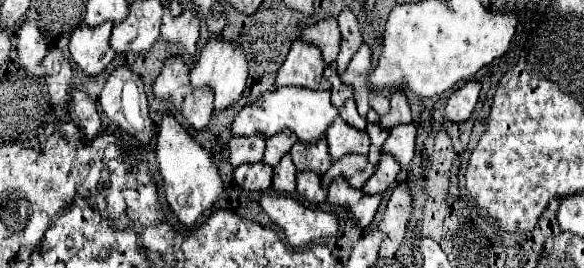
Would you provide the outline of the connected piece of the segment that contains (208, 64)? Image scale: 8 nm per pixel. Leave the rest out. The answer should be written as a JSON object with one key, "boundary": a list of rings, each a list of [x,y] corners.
{"boundary":[[[211,40],[199,52],[199,60],[189,74],[189,80],[191,80],[193,88],[209,88],[215,94],[215,114],[223,112],[225,108],[235,104],[245,90],[247,58],[245,58],[243,50],[237,48],[235,44],[225,42],[225,40]]]}

